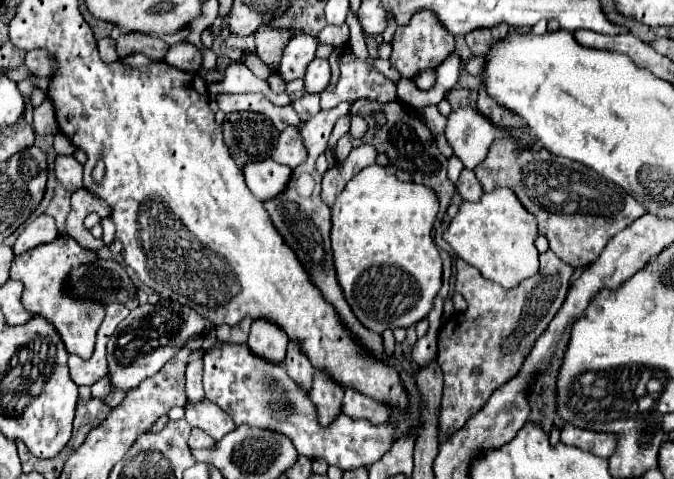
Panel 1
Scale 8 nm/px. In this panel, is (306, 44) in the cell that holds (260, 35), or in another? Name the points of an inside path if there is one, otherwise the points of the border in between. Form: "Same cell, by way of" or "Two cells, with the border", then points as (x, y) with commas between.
Two cells, with the border (277, 72), (280, 66), (281, 54), (283, 54), (286, 45), (288, 45), (290, 39), (292, 39), (292, 37), (295, 36), (295, 34)

